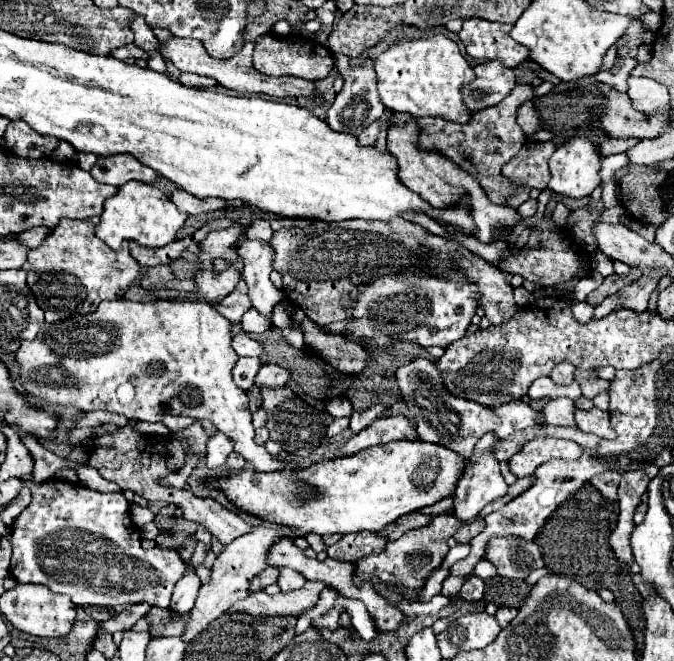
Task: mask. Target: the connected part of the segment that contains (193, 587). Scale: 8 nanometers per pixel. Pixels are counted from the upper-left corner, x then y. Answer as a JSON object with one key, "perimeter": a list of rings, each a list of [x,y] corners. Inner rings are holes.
{"perimeter":[[[189,566],[189,574],[185,574],[185,578],[175,586],[175,592],[173,592],[169,610],[171,610],[173,614],[179,614],[179,616],[191,612],[199,586],[201,586],[201,580],[199,580],[199,576],[195,574],[195,568]]]}

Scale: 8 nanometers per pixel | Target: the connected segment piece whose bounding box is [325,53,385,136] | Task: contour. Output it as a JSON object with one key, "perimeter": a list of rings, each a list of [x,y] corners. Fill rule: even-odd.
{"perimeter":[[[333,53],[333,57],[339,73],[343,74],[344,84],[343,90],[337,94],[335,102],[327,110],[325,122],[329,126],[333,126],[335,132],[347,132],[347,134],[357,136],[369,124],[379,120],[383,116],[383,112],[385,112],[385,106],[381,104],[379,94],[377,94],[377,76],[375,76],[375,70],[371,66],[371,60],[367,60],[365,66],[361,66],[361,68],[351,68],[349,58],[344,54]]]}

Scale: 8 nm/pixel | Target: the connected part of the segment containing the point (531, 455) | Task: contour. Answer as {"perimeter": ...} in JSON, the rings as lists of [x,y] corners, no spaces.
{"perimeter":[[[535,438],[525,444],[525,448],[515,454],[509,460],[509,468],[517,478],[533,476],[537,466],[553,460],[577,460],[585,452],[583,446],[571,442],[571,440],[559,440],[559,438]]]}

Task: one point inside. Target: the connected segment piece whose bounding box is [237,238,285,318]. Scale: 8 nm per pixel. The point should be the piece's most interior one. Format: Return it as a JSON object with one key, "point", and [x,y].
{"point":[257,256]}

